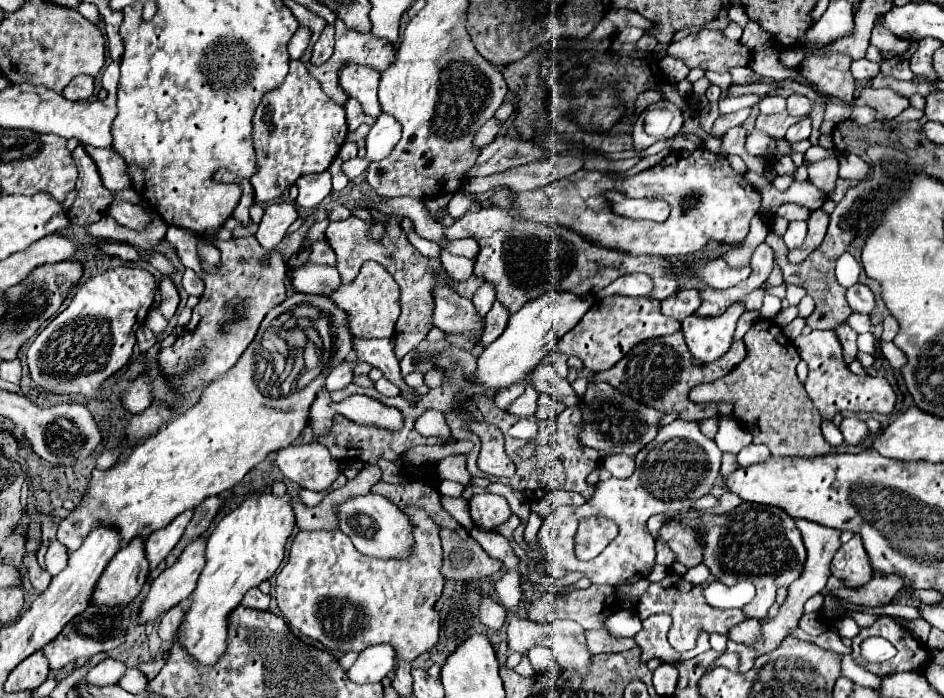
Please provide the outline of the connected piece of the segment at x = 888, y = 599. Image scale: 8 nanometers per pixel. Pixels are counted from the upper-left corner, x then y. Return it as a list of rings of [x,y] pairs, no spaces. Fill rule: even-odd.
[[[897,575],[875,576],[859,589],[841,588],[829,591],[824,588],[822,595],[837,596],[855,605],[879,607],[891,603],[903,586],[902,579]]]

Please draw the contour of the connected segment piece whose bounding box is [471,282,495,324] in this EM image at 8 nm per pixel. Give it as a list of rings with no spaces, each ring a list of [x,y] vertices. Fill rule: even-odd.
[[[485,282],[485,284],[479,288],[479,292],[475,294],[475,298],[473,298],[471,302],[473,302],[473,306],[475,306],[475,310],[477,310],[479,318],[481,318],[481,324],[483,324],[487,312],[491,310],[491,306],[493,306],[493,302],[495,302],[495,290],[493,290],[493,286],[491,286],[489,282]]]

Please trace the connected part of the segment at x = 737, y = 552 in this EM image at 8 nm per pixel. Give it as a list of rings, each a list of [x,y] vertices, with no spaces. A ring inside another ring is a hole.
[[[741,502],[727,514],[707,514],[697,508],[675,516],[671,522],[691,526],[703,542],[703,564],[719,582],[733,586],[737,580],[749,580],[757,588],[753,602],[743,606],[745,616],[763,620],[775,602],[779,586],[791,586],[803,572],[807,550],[795,520],[777,506]]]

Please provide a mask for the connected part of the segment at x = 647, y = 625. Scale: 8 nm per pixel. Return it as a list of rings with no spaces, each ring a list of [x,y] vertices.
[[[655,614],[655,616],[649,616],[647,620],[643,620],[641,632],[635,636],[635,642],[641,648],[641,662],[643,664],[647,664],[651,660],[651,656],[659,656],[665,662],[683,662],[683,660],[689,660],[689,658],[701,654],[701,652],[711,650],[709,636],[707,636],[707,632],[703,632],[697,638],[695,650],[689,650],[689,652],[679,654],[667,642],[669,624],[671,624],[671,618],[667,618],[665,614]]]

